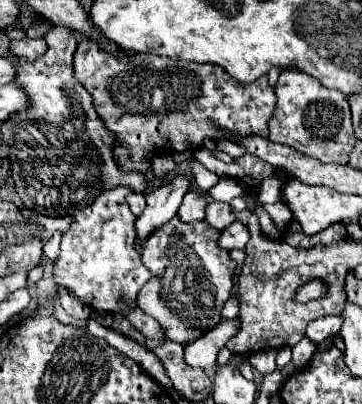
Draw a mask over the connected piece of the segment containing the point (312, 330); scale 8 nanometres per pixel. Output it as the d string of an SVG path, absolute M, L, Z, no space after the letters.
M324 316L309 323L306 329L306 336L316 344L327 338L333 338L335 346L341 351L345 350L344 342L339 338L340 328L343 323L341 316Z

